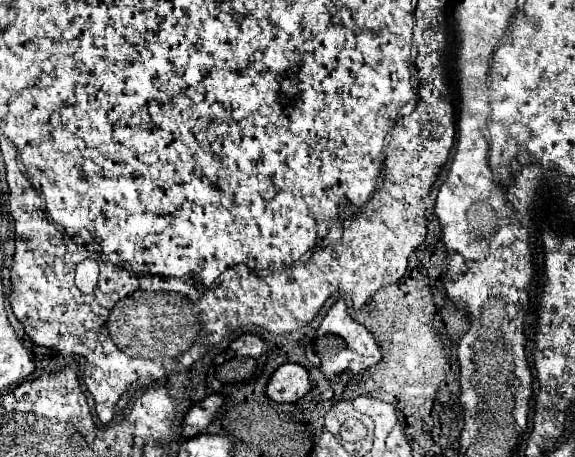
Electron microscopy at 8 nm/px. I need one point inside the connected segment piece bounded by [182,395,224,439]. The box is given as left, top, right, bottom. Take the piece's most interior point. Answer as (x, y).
(197, 418)

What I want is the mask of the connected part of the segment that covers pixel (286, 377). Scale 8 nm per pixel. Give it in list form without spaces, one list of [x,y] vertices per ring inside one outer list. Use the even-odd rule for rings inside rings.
[[[296,363],[280,365],[272,373],[272,377],[266,385],[266,395],[276,403],[298,401],[308,391],[310,391],[308,371],[302,365],[296,365]]]

